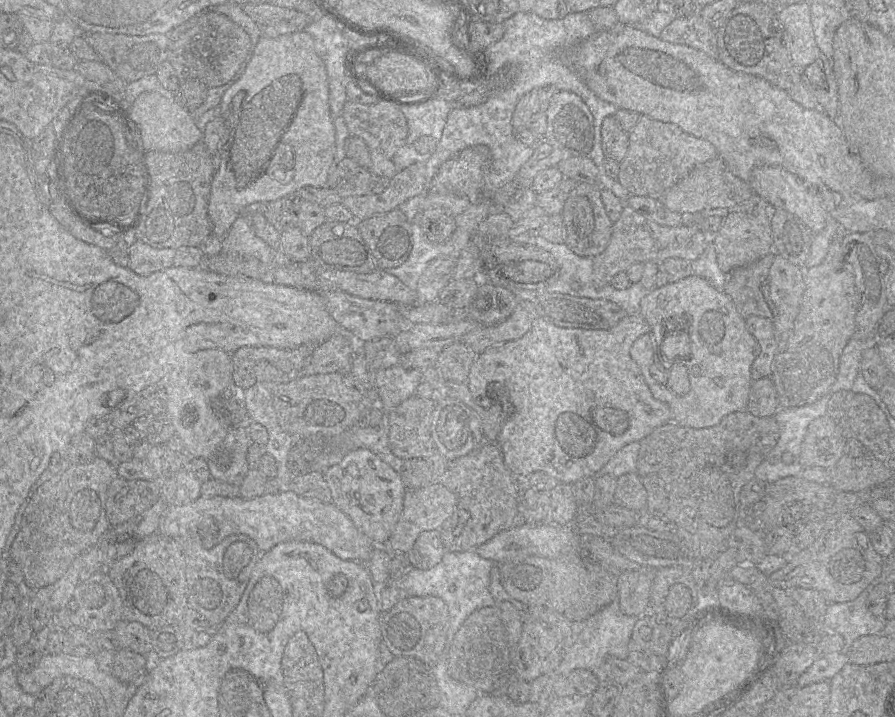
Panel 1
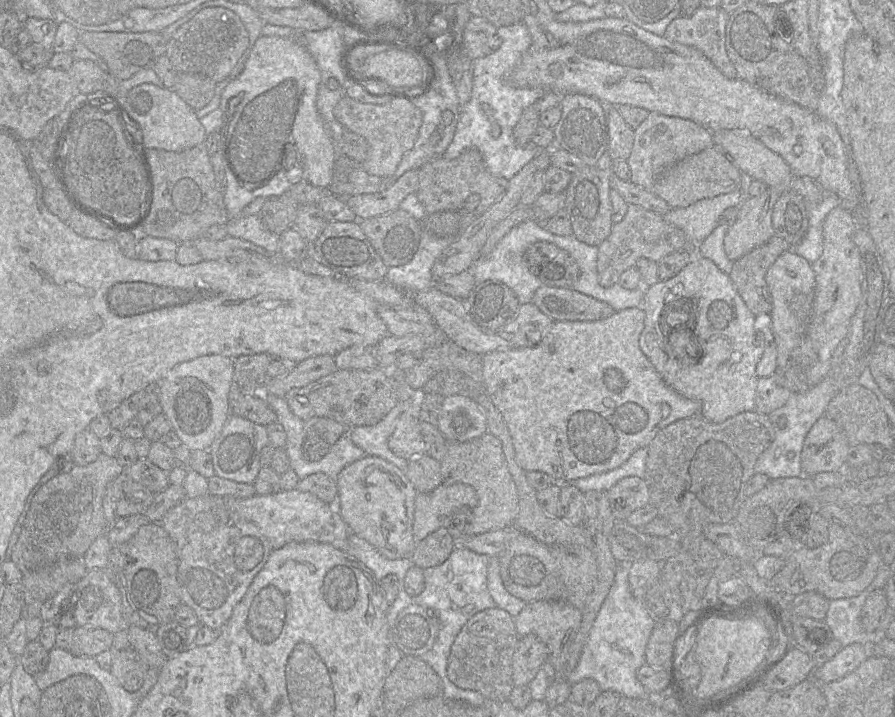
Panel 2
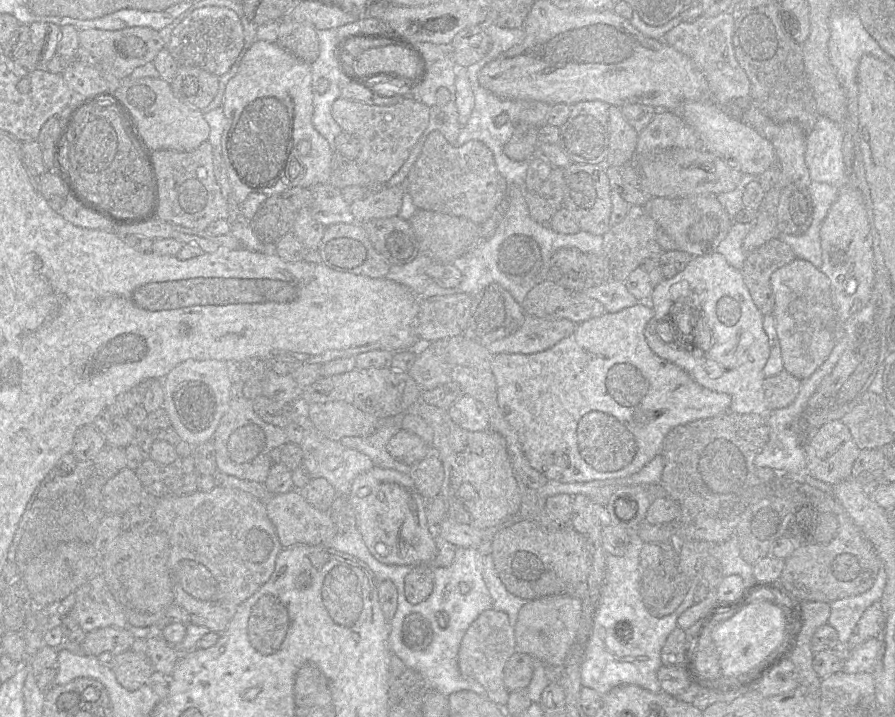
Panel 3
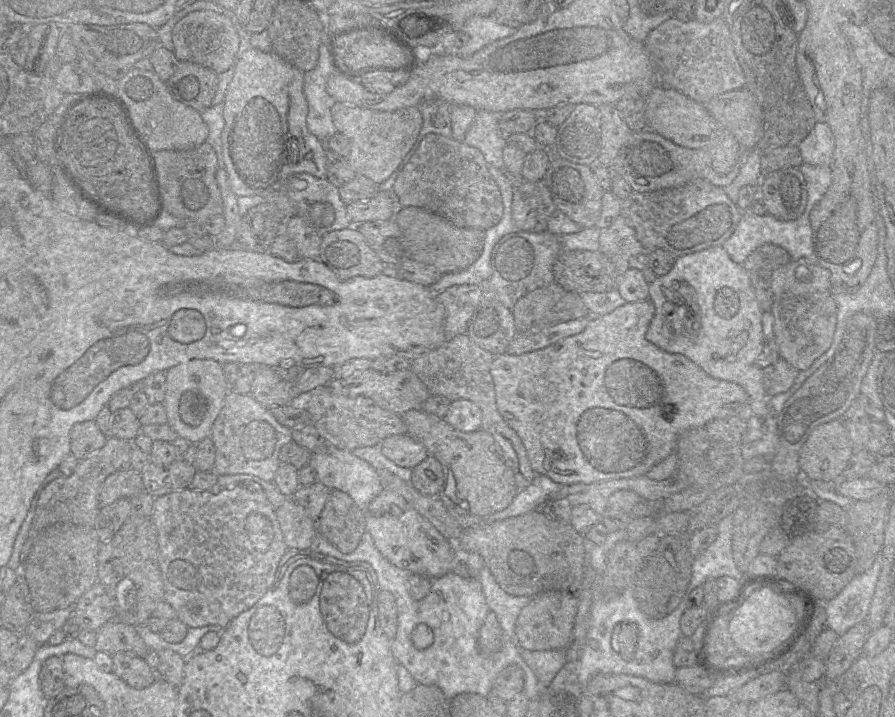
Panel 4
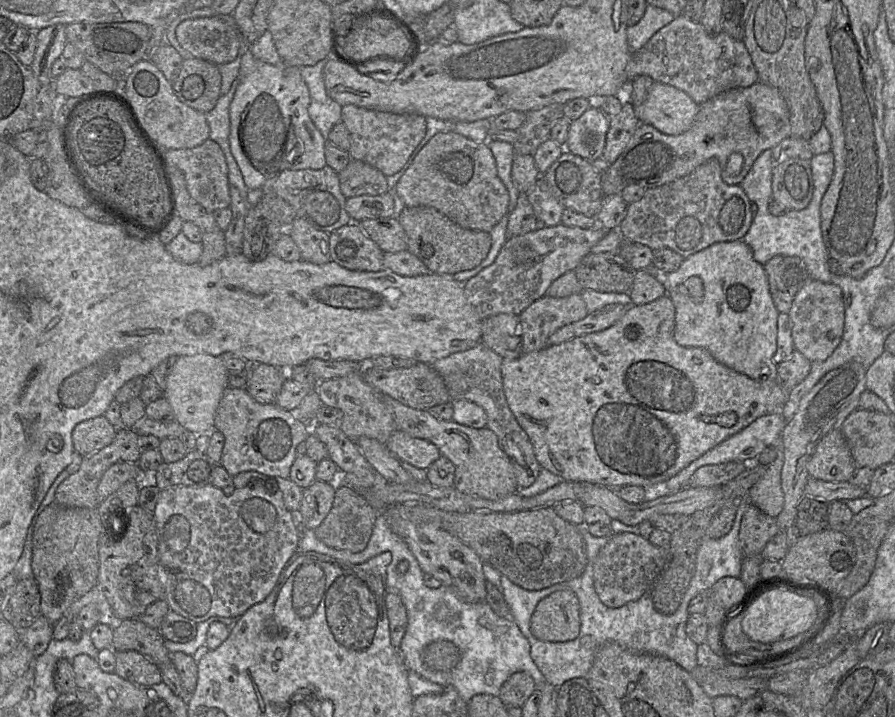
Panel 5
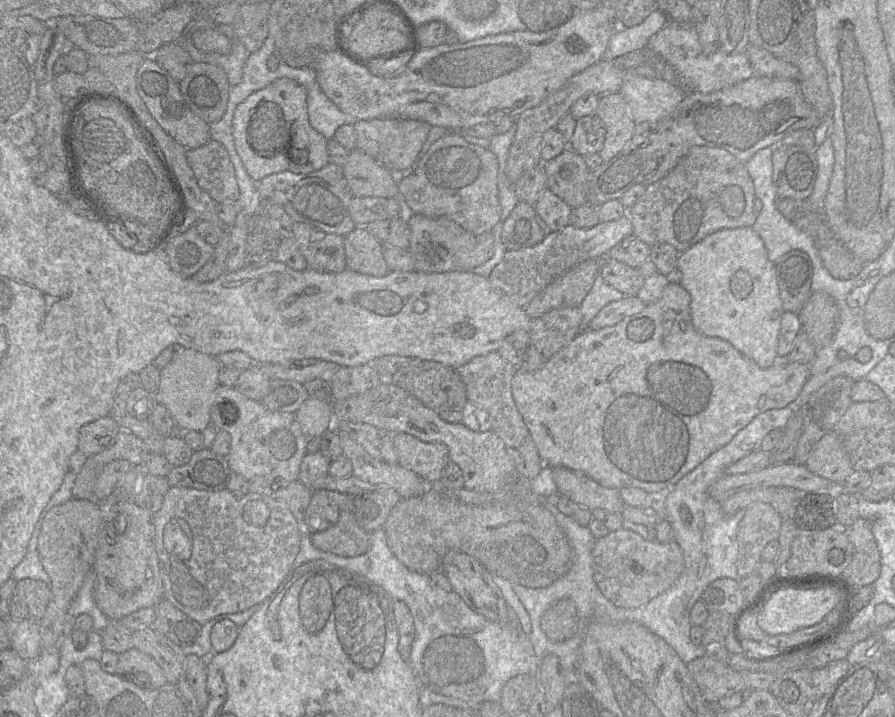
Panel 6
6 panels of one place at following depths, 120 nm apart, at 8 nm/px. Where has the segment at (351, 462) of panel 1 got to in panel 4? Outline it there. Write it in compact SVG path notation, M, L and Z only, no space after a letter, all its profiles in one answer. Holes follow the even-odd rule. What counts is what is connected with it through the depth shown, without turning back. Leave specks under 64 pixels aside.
M385 487L382 490L382 492L375 499L373 499L368 505L368 508L365 511L365 519L366 519L366 532L368 532L371 535L376 548L380 551L382 556L386 558L394 566L401 569L409 570L415 574L426 575L432 578L439 578L454 571L455 566L457 564L457 549L458 549L458 547L455 545L455 542L449 541L443 535L441 535L440 532L425 517L423 517L418 511L412 508L405 500L405 498L403 498L400 494L396 493L395 491L387 489Z

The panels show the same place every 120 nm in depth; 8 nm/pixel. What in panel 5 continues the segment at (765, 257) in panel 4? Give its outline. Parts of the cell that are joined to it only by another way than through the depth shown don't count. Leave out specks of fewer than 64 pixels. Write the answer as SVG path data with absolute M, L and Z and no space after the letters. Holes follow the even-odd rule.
M776 255L764 265L773 303L779 313L788 313L795 295L811 279L798 257Z

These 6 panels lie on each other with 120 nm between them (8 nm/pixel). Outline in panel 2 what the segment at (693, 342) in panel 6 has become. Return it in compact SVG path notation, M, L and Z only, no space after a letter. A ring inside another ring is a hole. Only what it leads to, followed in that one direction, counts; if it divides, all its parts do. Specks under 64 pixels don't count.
M641 306L615 312L597 321L553 321L541 341L533 347L498 349L482 355L484 391L487 391L490 400L501 412L513 440L515 460L524 471L541 471L556 480L565 481L607 472L625 463L636 450L647 448L656 434L667 425L682 418L700 415L701 404L670 388L640 349L639 338L645 318L645 309Z

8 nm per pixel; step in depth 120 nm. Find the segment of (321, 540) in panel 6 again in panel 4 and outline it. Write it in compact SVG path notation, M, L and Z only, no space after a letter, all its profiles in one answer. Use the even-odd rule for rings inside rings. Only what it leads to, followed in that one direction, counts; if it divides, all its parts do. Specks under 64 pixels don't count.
M332 490L317 522L317 530L340 551L351 553L366 532L365 511L347 493Z

